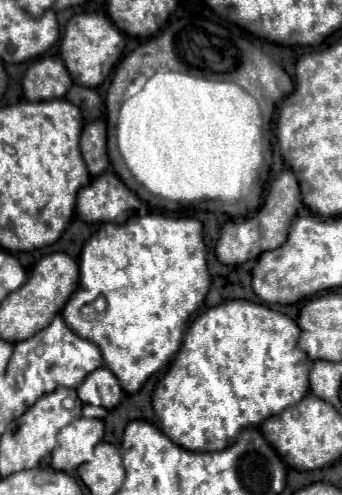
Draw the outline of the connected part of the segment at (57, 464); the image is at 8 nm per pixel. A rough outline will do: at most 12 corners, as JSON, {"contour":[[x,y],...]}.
{"contour":[[76,418],[56,434],[54,470],[94,459],[104,422]]}

